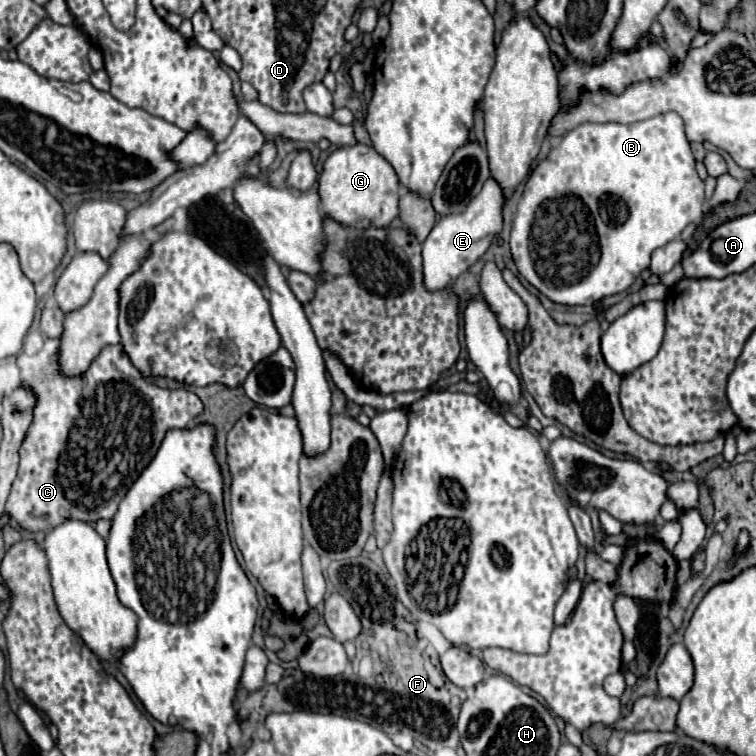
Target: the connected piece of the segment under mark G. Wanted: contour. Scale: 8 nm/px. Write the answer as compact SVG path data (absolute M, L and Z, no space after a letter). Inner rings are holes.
M353 144L333 150L319 174L319 200L325 218L353 228L385 228L397 218L399 180L391 164L371 146Z

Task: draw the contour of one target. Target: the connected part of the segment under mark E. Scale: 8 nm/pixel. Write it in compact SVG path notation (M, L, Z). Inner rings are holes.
M489 178L483 190L479 192L479 196L471 200L465 212L439 218L439 222L433 226L427 240L423 242L423 250L421 250L423 284L429 292L437 292L437 290L451 286L459 274L463 274L469 266L473 266L487 252L487 248L491 246L491 240L501 234L501 228L503 228L501 210L503 210L501 186L493 178Z

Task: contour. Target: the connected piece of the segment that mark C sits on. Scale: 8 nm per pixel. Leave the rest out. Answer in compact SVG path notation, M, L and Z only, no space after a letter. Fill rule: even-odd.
M49 338L39 354L19 354L17 358L21 372L19 386L35 392L35 408L31 428L27 430L27 440L23 440L19 448L19 472L5 508L21 528L31 532L49 532L67 518L77 518L83 522L97 522L99 518L111 520L125 492L157 454L165 432L171 428L187 428L187 422L203 410L201 400L193 392L183 388L167 390L145 380L131 364L121 344L105 346L91 368L79 378L65 378L59 374L55 360L57 352L59 340Z

